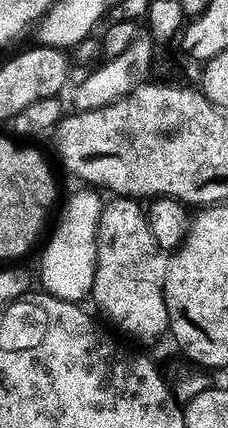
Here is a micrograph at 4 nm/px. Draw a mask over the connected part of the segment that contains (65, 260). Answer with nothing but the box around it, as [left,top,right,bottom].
[42,191,104,303]

